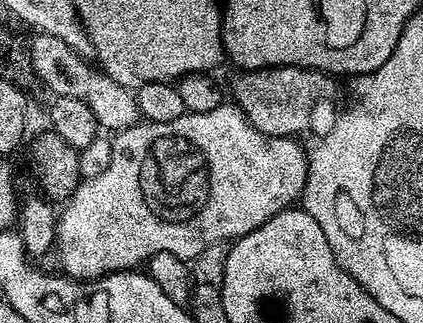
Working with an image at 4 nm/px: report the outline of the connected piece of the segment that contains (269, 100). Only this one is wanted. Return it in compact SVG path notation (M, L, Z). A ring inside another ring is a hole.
M276 65L274 69L254 69L240 74L241 78L233 85L233 97L238 109L248 117L255 131L263 131L263 135L272 137L296 138L309 125L313 117L313 108L320 101L333 97L337 93L337 85L332 76L322 73L320 69L300 69L294 65Z

